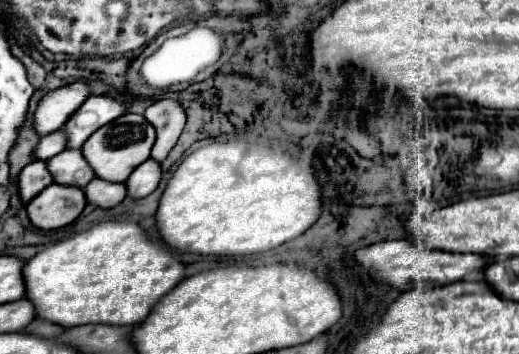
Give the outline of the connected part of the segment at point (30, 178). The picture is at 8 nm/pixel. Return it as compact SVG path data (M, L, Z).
M34 160L30 162L18 176L18 194L22 204L28 204L36 194L40 194L46 186L52 184L52 176L44 170L46 162Z

